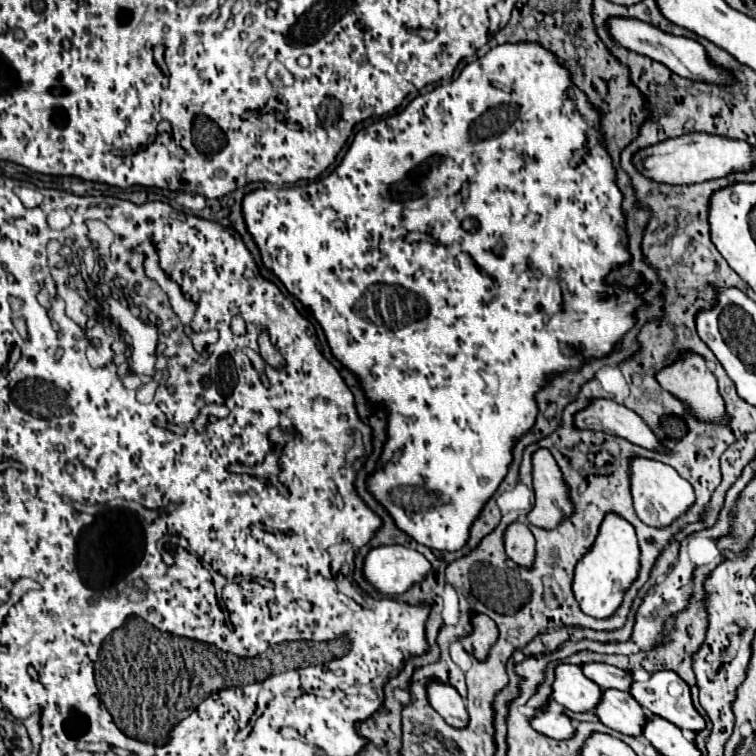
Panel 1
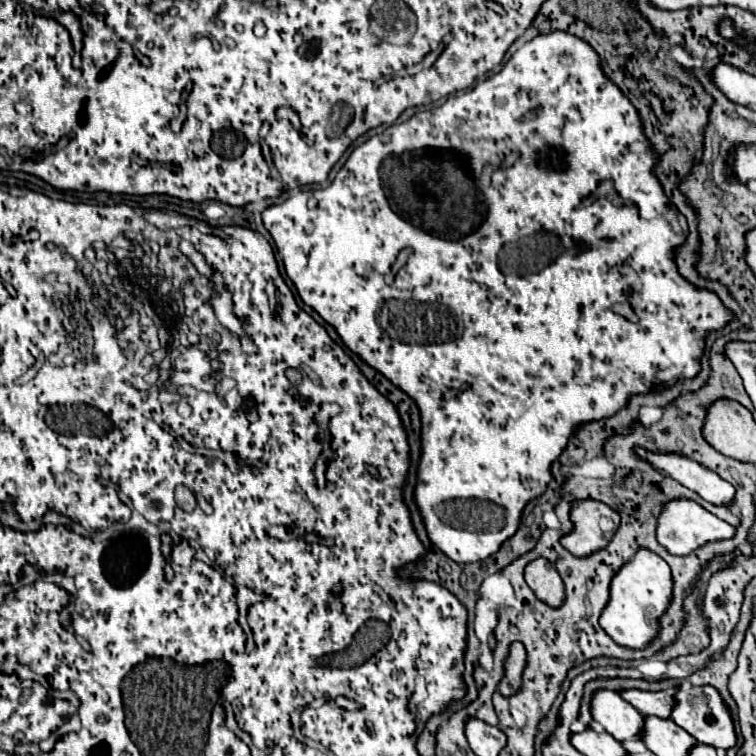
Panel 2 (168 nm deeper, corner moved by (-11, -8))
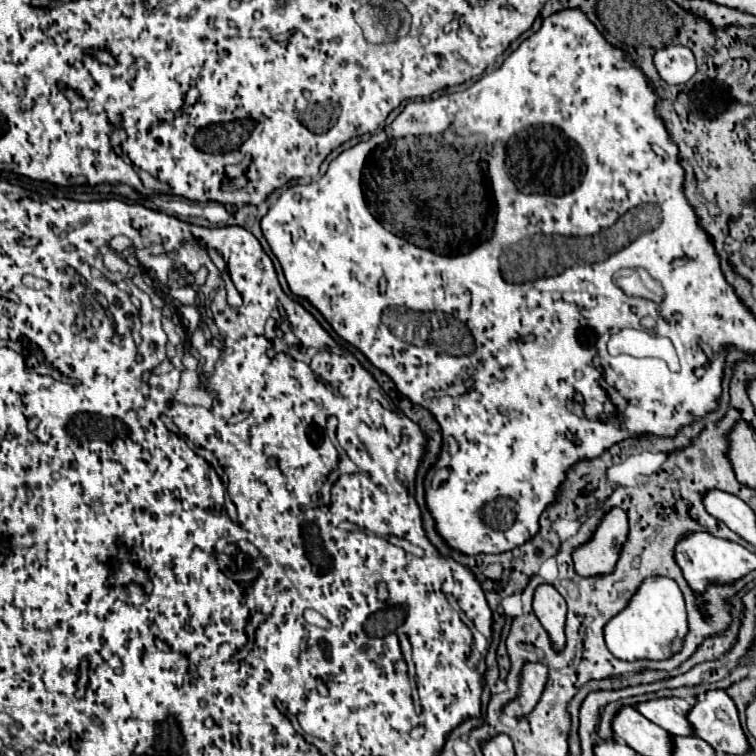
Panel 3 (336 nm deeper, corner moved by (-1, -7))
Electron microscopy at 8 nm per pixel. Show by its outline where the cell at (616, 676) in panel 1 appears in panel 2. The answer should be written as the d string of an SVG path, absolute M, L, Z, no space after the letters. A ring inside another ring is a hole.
M619 690L619 696L627 700L631 706L635 706L641 714L645 716L659 716L659 718L669 718L673 696L671 692L647 692L647 690Z

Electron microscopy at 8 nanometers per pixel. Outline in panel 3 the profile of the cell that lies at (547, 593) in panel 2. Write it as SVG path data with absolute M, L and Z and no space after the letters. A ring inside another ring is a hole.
M539 585L535 591L533 609L551 639L553 651L561 653L565 649L565 599L557 593L557 589L553 589L553 585Z

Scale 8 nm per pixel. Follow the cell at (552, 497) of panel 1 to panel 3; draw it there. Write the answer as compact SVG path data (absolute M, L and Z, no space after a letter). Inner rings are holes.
M615 507L605 515L603 523L585 545L573 553L575 571L581 577L601 577L613 573L623 543L629 535L629 521L623 509Z

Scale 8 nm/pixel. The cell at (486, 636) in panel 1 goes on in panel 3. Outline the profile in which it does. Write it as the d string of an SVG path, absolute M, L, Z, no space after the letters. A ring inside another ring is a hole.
M527 663L523 667L523 675L521 675L521 693L515 701L511 701L505 707L505 715L511 715L515 719L527 717L535 705L539 703L545 685L547 685L547 677L549 677L549 669L541 663Z

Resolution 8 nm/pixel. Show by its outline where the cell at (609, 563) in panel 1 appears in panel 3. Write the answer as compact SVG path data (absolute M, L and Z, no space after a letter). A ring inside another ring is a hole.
M655 577L645 581L645 585L641 585L641 589L633 595L633 601L629 601L625 611L613 617L609 625L605 625L607 649L621 661L669 659L683 649L687 633L689 625L687 625L683 595L677 583L667 577Z

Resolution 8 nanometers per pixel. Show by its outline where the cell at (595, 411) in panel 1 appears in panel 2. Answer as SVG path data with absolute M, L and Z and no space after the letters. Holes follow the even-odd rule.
M635 446L635 452L639 458L647 460L659 474L675 478L689 490L695 490L707 502L729 506L735 494L735 488L729 482L725 482L713 470L693 458L677 452L651 452L641 446Z

